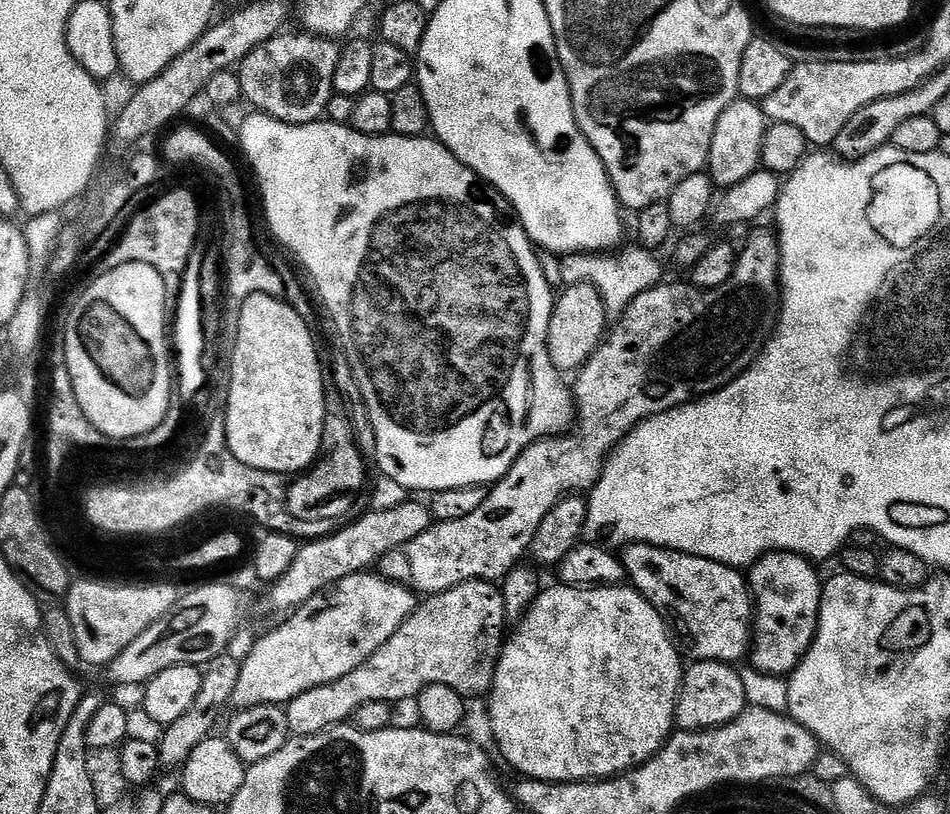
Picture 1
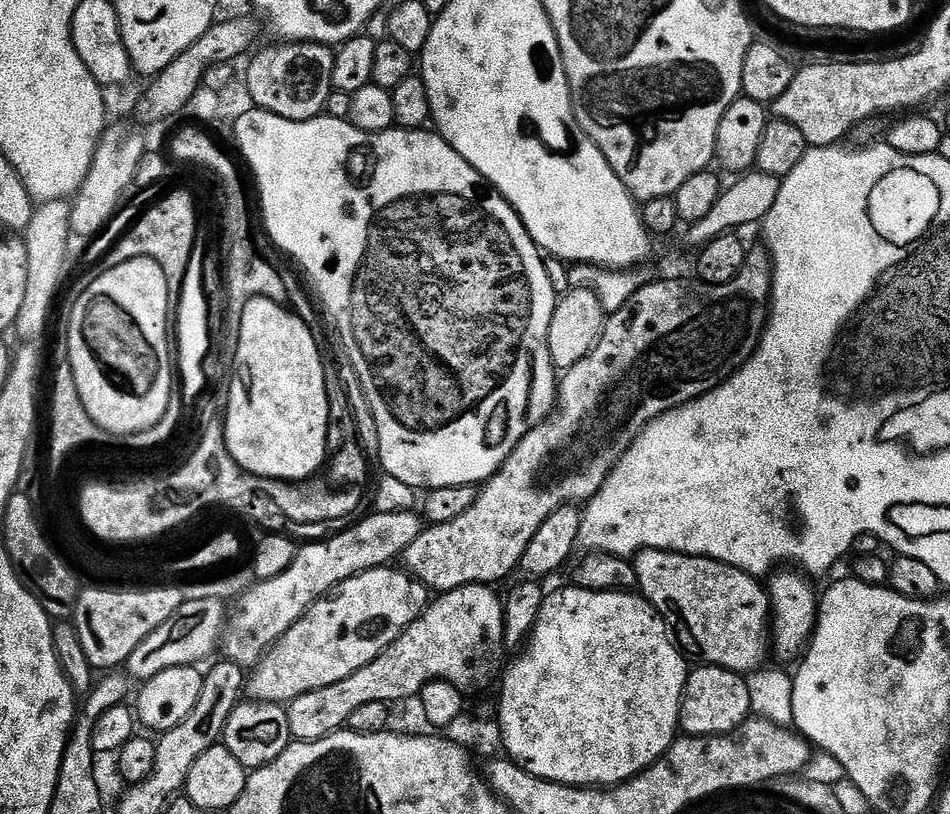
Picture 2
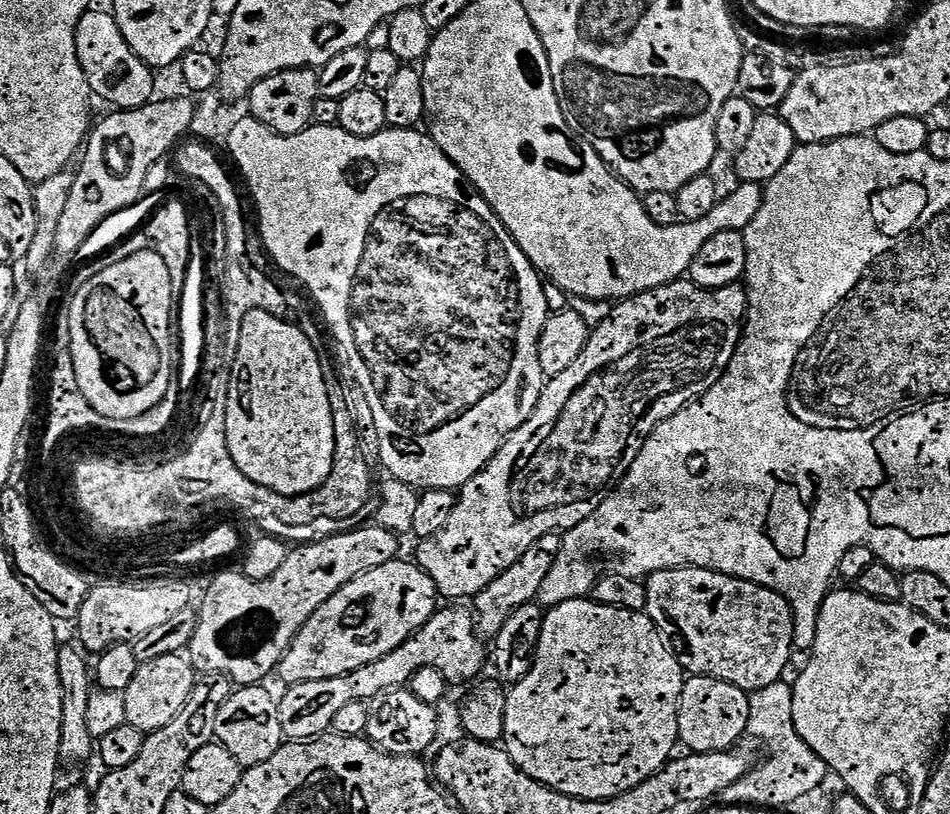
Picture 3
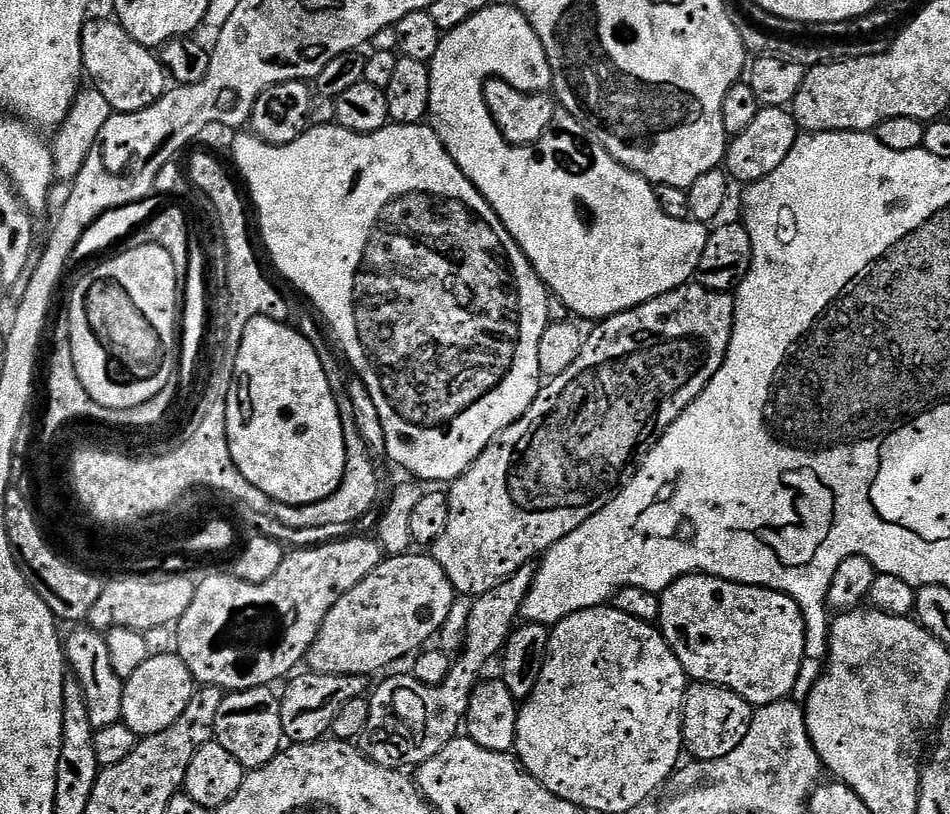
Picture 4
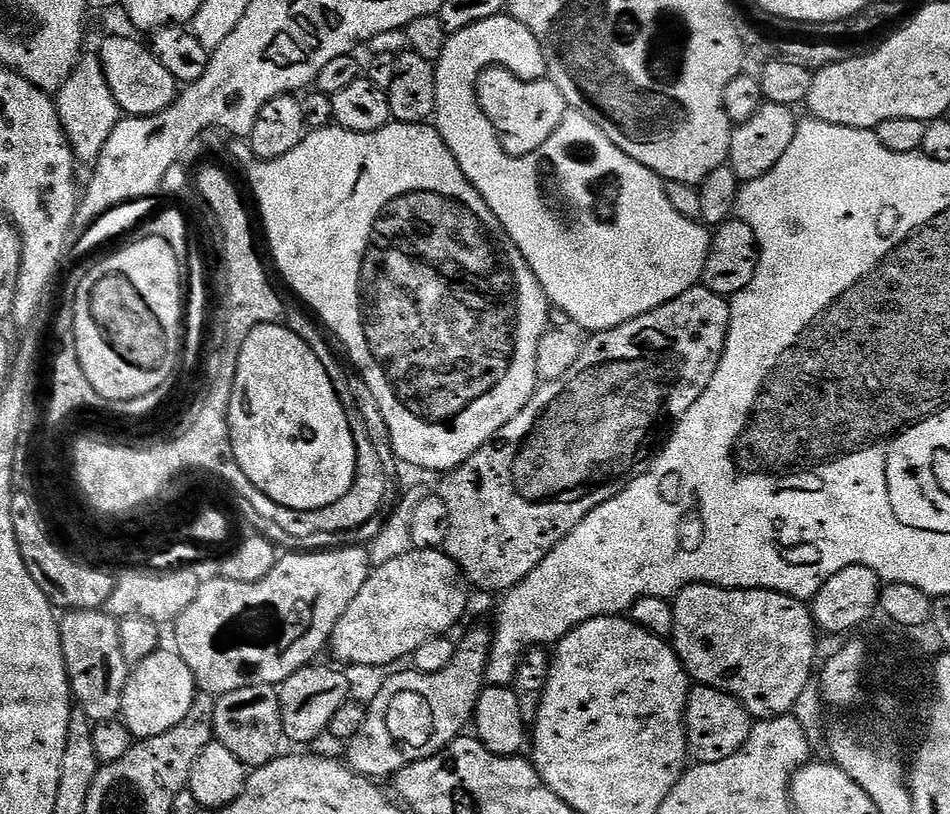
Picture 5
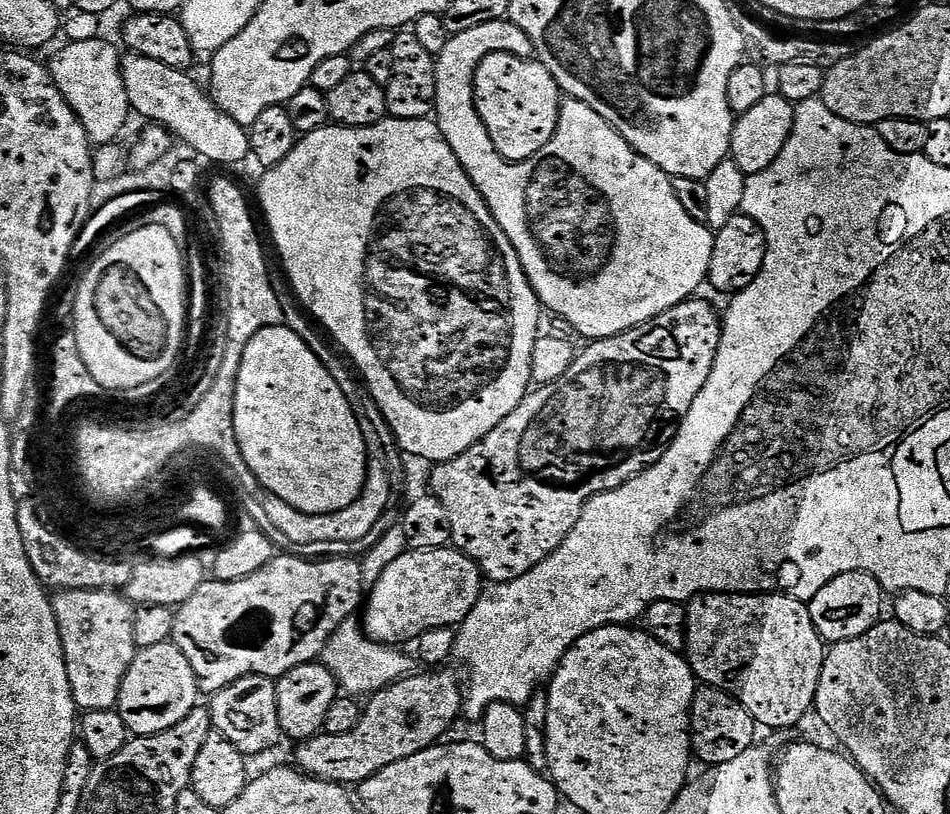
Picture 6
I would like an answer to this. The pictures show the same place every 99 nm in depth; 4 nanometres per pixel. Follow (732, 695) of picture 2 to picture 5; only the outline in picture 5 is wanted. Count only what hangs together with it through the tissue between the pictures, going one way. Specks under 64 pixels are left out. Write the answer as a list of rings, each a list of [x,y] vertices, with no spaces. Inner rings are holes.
[[[696,684],[689,691],[688,705],[684,707],[684,731],[688,738],[688,751],[697,764],[714,766],[734,754],[750,738],[754,720],[740,701],[728,692]]]

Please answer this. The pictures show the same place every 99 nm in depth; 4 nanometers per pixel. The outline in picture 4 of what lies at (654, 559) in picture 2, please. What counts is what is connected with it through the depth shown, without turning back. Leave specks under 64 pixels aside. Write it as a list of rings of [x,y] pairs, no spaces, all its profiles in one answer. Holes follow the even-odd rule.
[[[703,574],[678,578],[664,591],[658,627],[689,678],[728,688],[756,708],[793,695],[810,636],[794,598]]]

